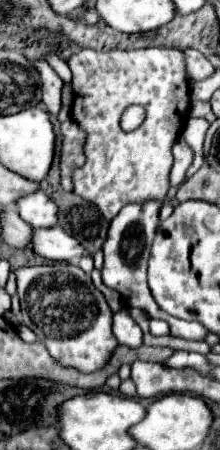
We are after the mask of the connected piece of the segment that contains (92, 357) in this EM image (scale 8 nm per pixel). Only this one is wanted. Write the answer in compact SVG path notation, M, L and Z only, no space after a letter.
M54 262L18 268L16 278L22 322L44 340L52 358L60 366L76 368L84 374L102 370L112 350L116 350L118 340L112 334L112 310L104 294L90 282L90 276L74 264Z

